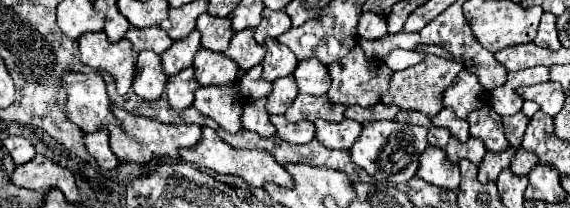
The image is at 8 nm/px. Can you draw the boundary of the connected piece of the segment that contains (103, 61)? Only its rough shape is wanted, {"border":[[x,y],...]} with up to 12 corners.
{"border":[[104,32],[80,36],[80,60],[108,72],[118,94],[130,90],[138,54]]}

